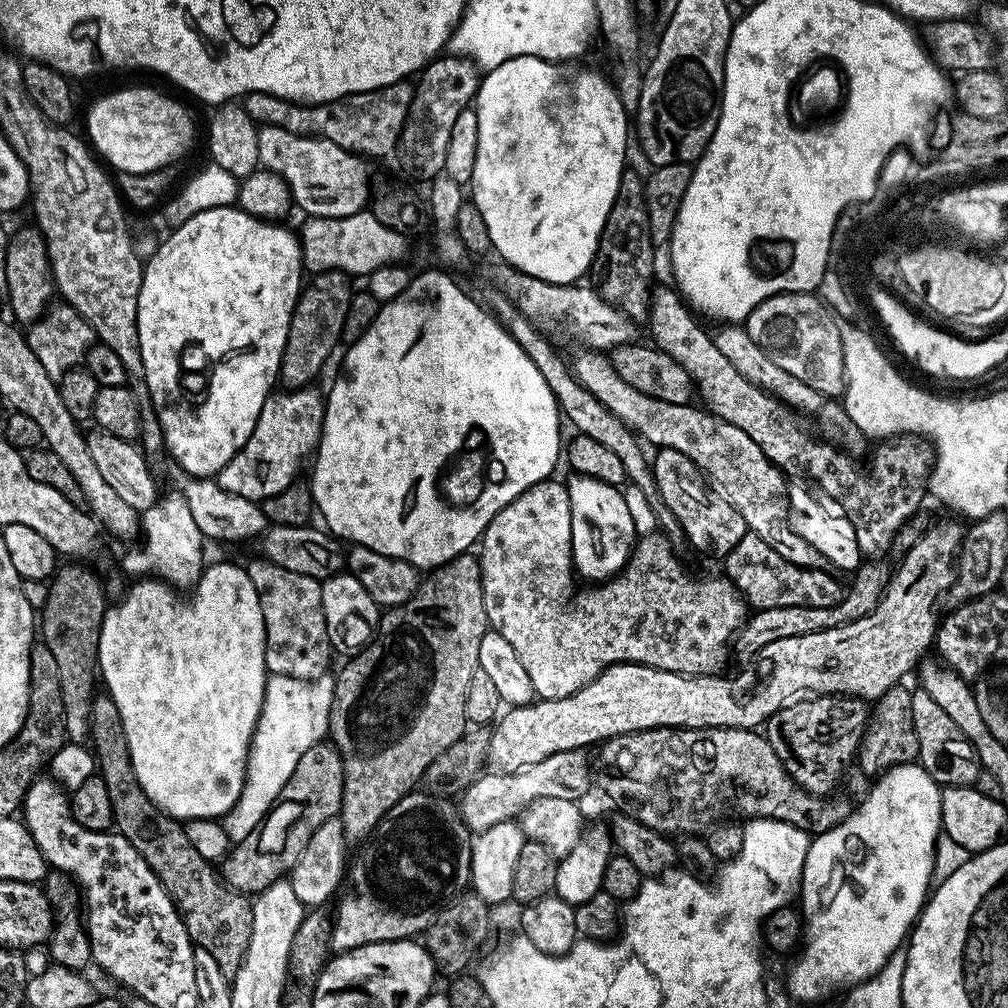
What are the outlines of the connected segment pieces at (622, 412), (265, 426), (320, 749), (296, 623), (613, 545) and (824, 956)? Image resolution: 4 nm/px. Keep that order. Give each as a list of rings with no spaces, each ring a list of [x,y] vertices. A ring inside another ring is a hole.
[[[580,351],[584,352],[578,353],[576,361],[571,361],[570,364],[572,375],[586,390],[590,390],[590,394],[594,394],[594,398],[598,398],[598,402],[602,402],[602,406],[609,408],[625,426],[631,428],[641,441],[649,440],[652,444],[658,444],[656,446],[661,449],[672,449],[687,455],[707,477],[711,487],[719,492],[720,497],[726,502],[730,502],[730,506],[734,506],[734,510],[738,510],[738,514],[742,514],[742,518],[746,518],[748,531],[759,534],[770,546],[774,546],[774,550],[778,550],[778,554],[782,554],[782,558],[803,568],[825,567],[824,555],[805,536],[801,536],[796,531],[790,516],[788,520],[788,488],[784,485],[785,473],[766,458],[766,454],[760,449],[758,442],[754,442],[754,438],[750,438],[750,434],[746,434],[746,430],[738,430],[738,426],[726,422],[720,416],[713,416],[703,407],[692,408],[691,403],[671,404],[642,394],[638,390],[634,390],[634,386],[622,382],[618,370],[614,370],[611,359],[603,351]]]
[[[312,386],[293,387],[286,392],[273,391],[267,398],[260,411],[258,422],[250,434],[250,438],[236,451],[234,458],[218,474],[218,483],[228,492],[235,492],[242,498],[263,502],[276,493],[286,490],[297,483],[300,472],[300,460],[315,453],[319,442],[320,432],[324,429],[325,397],[315,392]]]
[[[331,742],[311,746],[302,754],[279,800],[260,824],[258,835],[235,841],[234,847],[224,857],[218,868],[224,883],[237,892],[255,894],[285,877],[298,862],[306,842],[314,838],[314,830],[318,830],[322,822],[339,817],[343,793],[344,759],[340,757],[339,748]]]
[[[255,558],[246,564],[250,582],[258,590],[262,618],[266,630],[265,669],[269,673],[289,675],[290,678],[317,680],[329,671],[328,659],[334,649],[326,634],[326,618],[322,614],[321,581],[306,574],[294,574],[274,562]]]
[[[576,474],[571,478],[573,480],[567,481],[566,487],[572,515],[570,527],[573,567],[579,575],[581,572],[588,582],[610,580],[623,572],[625,564],[632,556],[633,548],[636,547],[636,520],[617,485],[595,480],[593,476]]]
[[[918,762],[894,766],[888,772],[883,773],[873,784],[876,785],[869,790],[868,797],[865,798],[861,806],[859,804],[852,815],[848,816],[840,825],[836,825],[833,829],[817,835],[808,845],[799,894],[799,899],[804,900],[804,908],[802,907],[804,935],[802,937],[802,947],[795,957],[795,959],[797,958],[796,965],[789,970],[788,985],[786,985],[786,991],[793,1001],[799,1002],[801,1000],[804,1004],[816,1004],[819,1000],[830,999],[835,992],[842,991],[841,993],[843,993],[845,990],[851,990],[857,984],[862,984],[872,976],[878,975],[879,971],[886,966],[888,959],[895,952],[901,951],[902,945],[908,940],[916,921],[920,919],[920,913],[923,912],[930,895],[930,889],[933,887],[936,843],[942,835],[940,826],[942,822],[941,785],[937,784],[934,778],[930,778],[928,771]]]

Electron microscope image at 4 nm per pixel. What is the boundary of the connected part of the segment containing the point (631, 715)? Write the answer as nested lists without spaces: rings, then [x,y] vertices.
[[[959,519],[956,520],[940,520],[933,528],[932,525],[925,527],[924,531],[920,533],[920,537],[914,542],[914,546],[903,553],[904,561],[901,562],[900,569],[897,572],[893,571],[891,573],[888,588],[884,591],[884,596],[878,602],[876,609],[870,614],[866,614],[849,624],[834,626],[830,630],[822,630],[818,634],[798,634],[798,638],[778,638],[778,642],[770,642],[761,652],[756,653],[754,659],[751,661],[751,664],[753,663],[752,668],[738,673],[737,676],[728,676],[729,674],[687,676],[681,672],[671,672],[665,668],[651,668],[649,664],[626,663],[610,665],[609,668],[604,668],[594,680],[591,680],[586,686],[582,686],[582,690],[578,690],[572,696],[558,698],[557,700],[537,699],[535,702],[509,707],[495,721],[492,729],[493,737],[490,738],[488,760],[492,764],[493,762],[496,763],[494,765],[499,771],[510,772],[516,771],[519,767],[529,765],[530,763],[536,763],[542,761],[542,759],[550,758],[551,755],[559,754],[562,751],[572,751],[575,748],[588,750],[591,744],[597,743],[596,745],[599,745],[601,742],[614,738],[615,736],[625,736],[628,732],[641,732],[642,730],[650,730],[651,728],[751,728],[756,730],[761,726],[767,725],[769,718],[774,714],[778,714],[778,710],[794,706],[800,700],[810,700],[814,696],[855,696],[864,702],[875,702],[879,700],[882,694],[886,694],[886,690],[890,690],[895,684],[901,683],[905,679],[903,676],[912,667],[913,671],[925,659],[924,651],[927,648],[931,649],[933,647],[938,627],[936,603],[942,600],[942,597],[956,580],[958,557],[961,555],[962,545],[964,543],[965,525],[960,525],[959,522],[961,523],[961,521]]]

